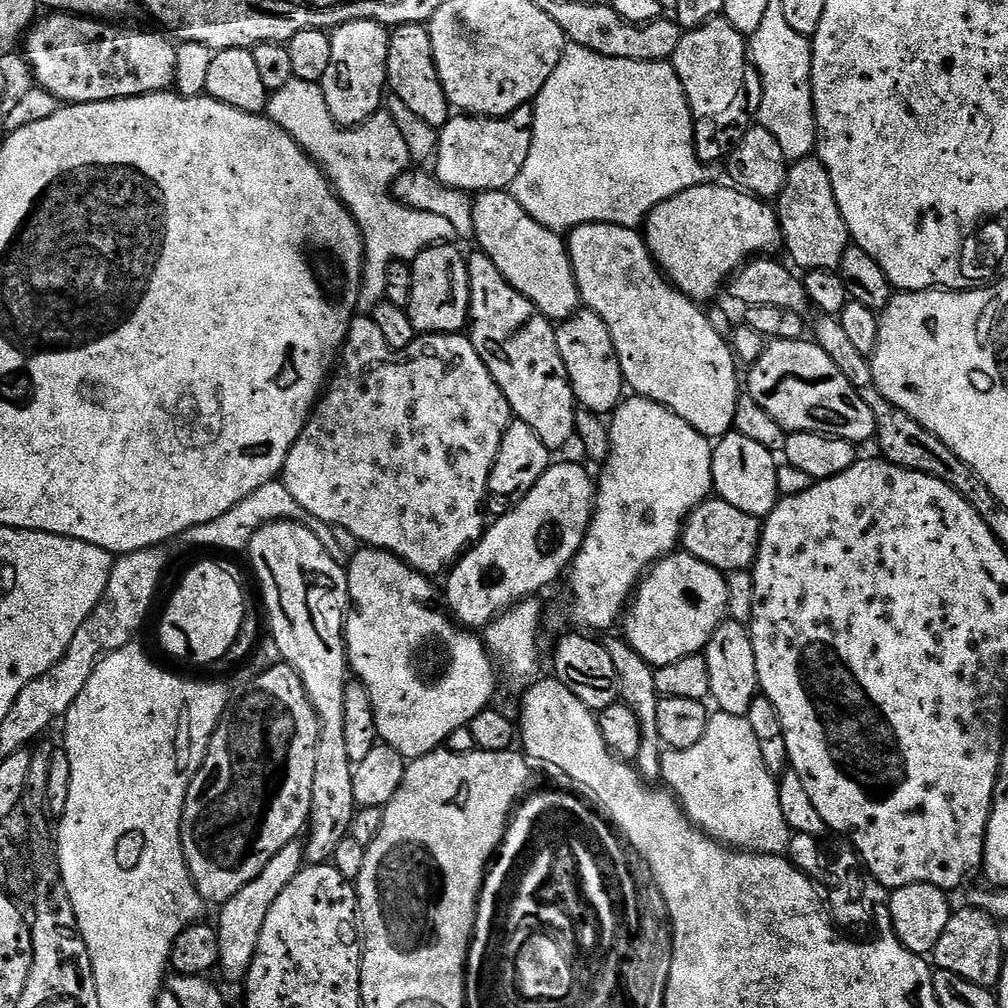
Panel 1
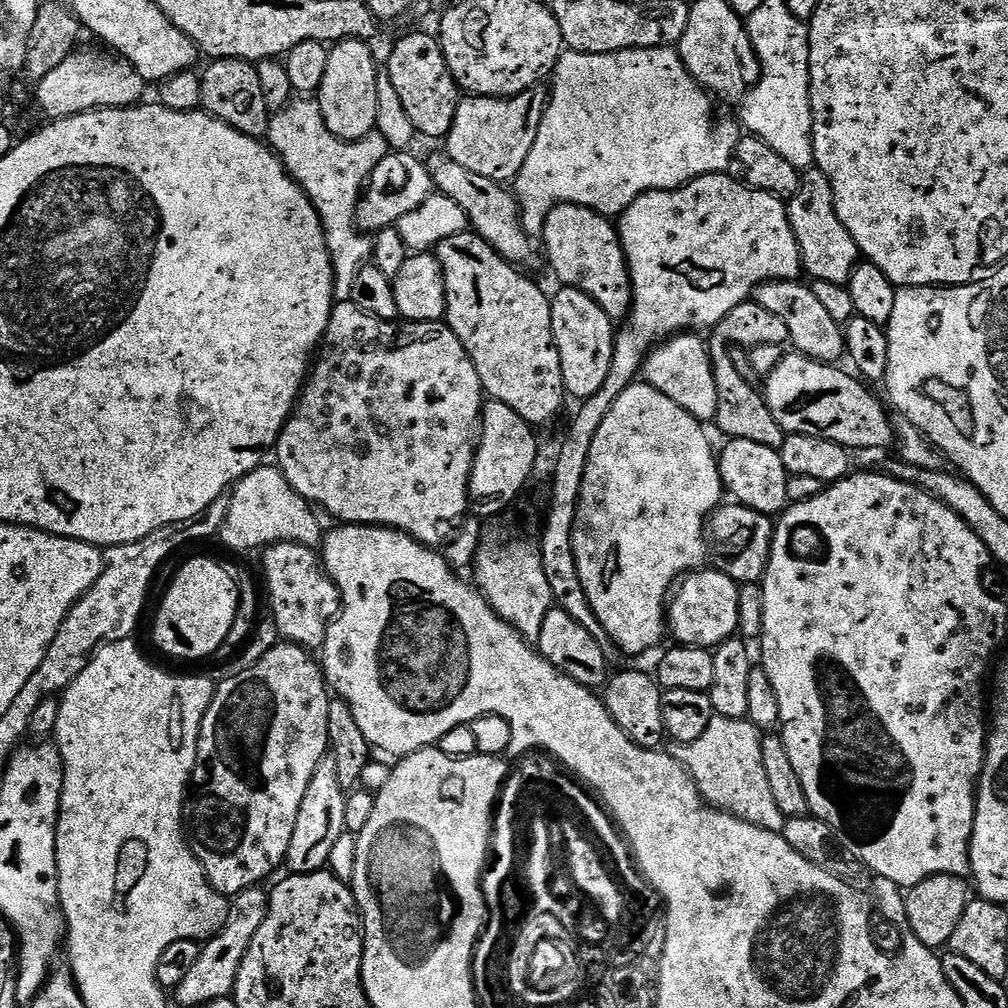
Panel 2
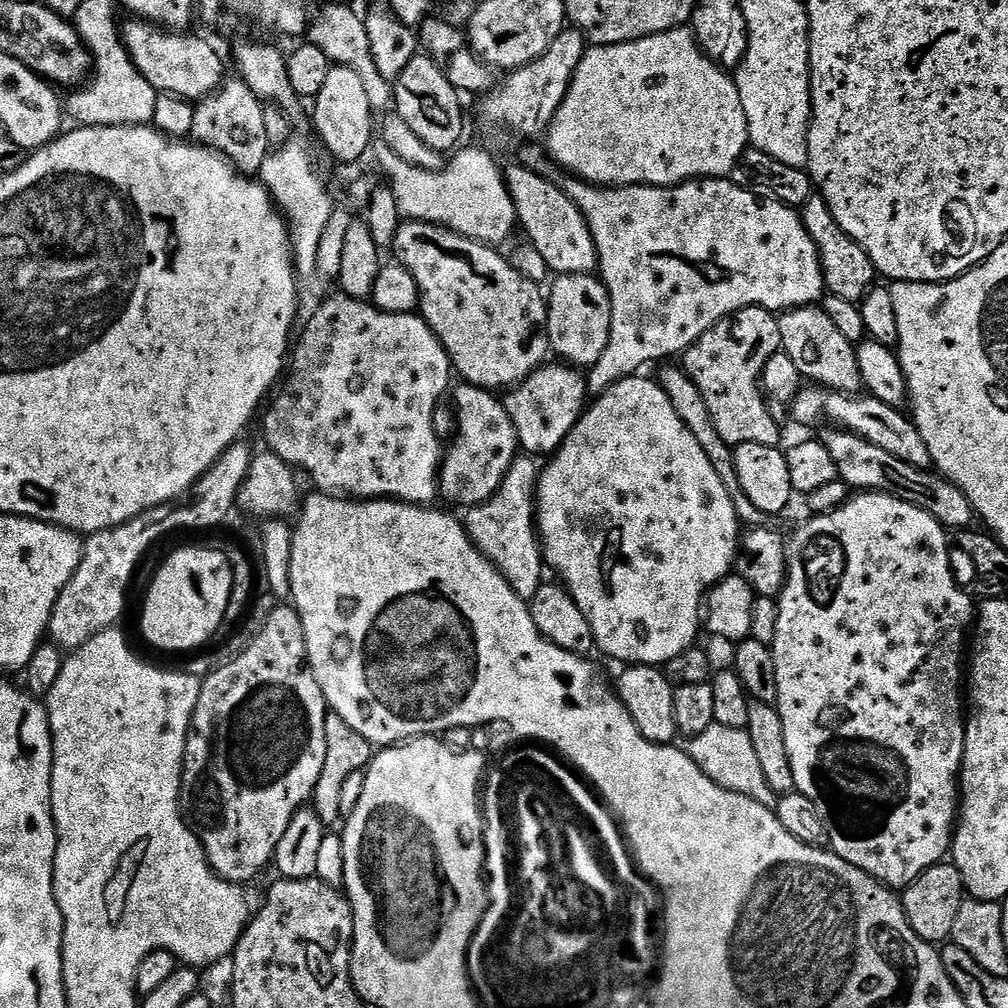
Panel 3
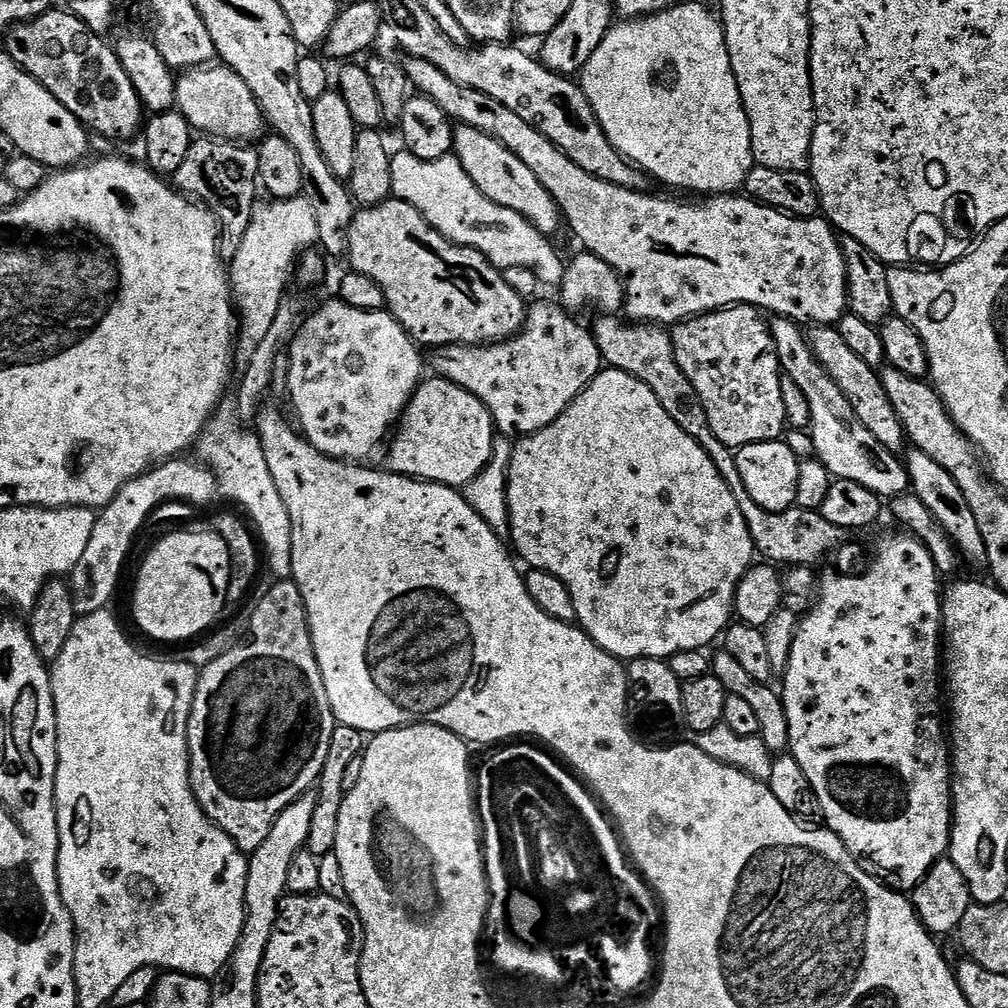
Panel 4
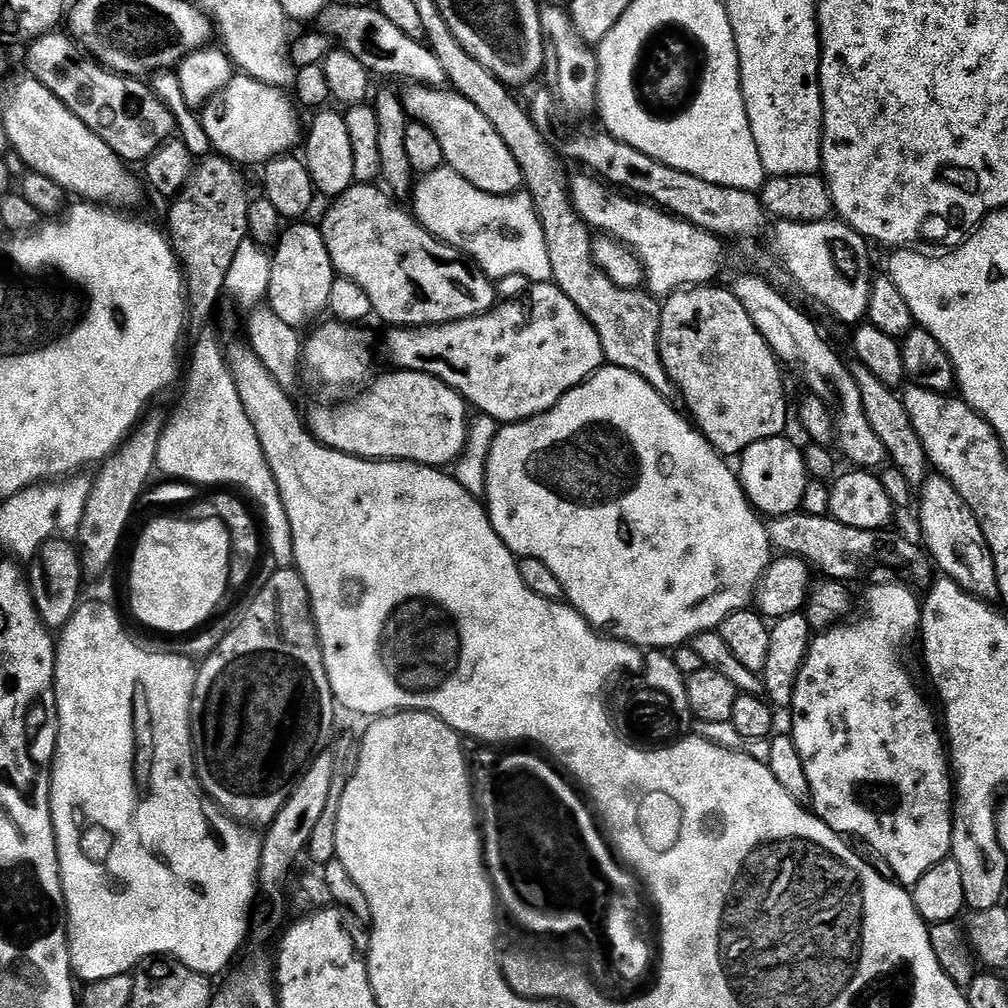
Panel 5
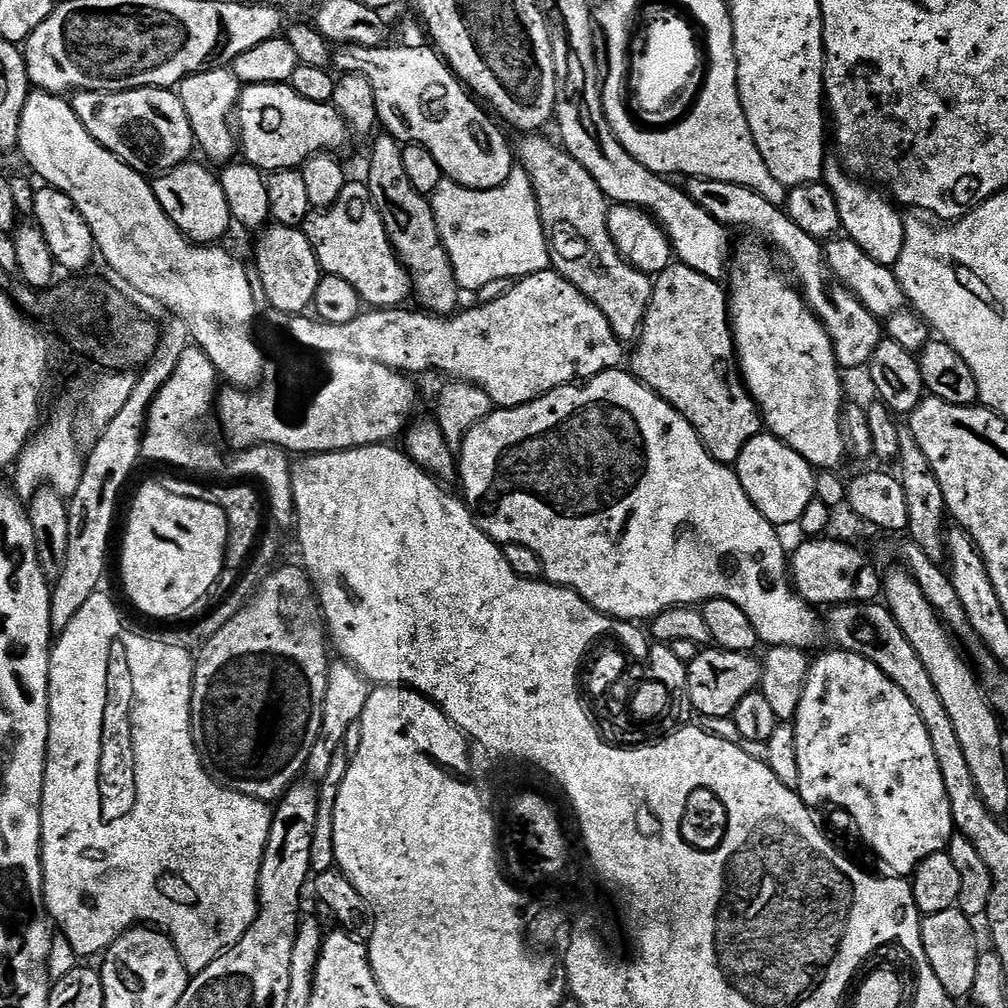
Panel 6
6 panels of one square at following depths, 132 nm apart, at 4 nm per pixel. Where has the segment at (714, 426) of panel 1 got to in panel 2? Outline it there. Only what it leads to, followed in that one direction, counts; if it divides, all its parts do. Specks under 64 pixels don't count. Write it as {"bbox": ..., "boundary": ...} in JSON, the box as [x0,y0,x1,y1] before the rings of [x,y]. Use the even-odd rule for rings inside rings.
{"bbox":[542,204,718,421],"boundary":[[[556,204],[549,212],[547,220],[544,222],[542,233],[544,239],[544,252],[548,255],[548,264],[552,267],[552,272],[566,288],[577,288],[582,290],[582,294],[590,294],[602,310],[613,322],[620,322],[627,317],[632,306],[632,279],[628,273],[628,263],[624,247],[620,241],[620,233],[617,225],[609,217],[601,216],[599,212],[583,208],[577,204]],[[681,334],[671,337],[652,349],[642,369],[643,379],[654,386],[670,402],[678,402],[682,410],[689,412],[695,420],[715,421],[718,414],[718,386],[714,382],[712,353],[709,345],[699,340],[696,334]]]}

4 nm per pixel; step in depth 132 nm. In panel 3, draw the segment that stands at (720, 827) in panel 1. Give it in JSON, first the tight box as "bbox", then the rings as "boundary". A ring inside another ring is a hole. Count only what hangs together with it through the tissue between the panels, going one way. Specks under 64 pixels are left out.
{"bbox":[687,723,778,808],"boundary":[[[714,723],[710,730],[702,730],[702,734],[691,737],[687,744],[688,757],[718,786],[746,798],[754,798],[767,808],[772,808],[777,803],[778,793],[770,790],[770,782],[766,782],[766,777],[762,774],[762,766],[758,762],[747,730]]]}

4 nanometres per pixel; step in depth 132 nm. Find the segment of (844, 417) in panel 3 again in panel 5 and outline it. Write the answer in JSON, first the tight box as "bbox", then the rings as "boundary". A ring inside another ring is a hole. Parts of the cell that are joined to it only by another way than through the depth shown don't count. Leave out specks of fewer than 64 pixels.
{"bbox":[918,475,1000,602],"boundary":[[[929,475],[918,490],[920,496],[920,532],[924,535],[923,547],[926,549],[933,565],[940,568],[947,579],[953,580],[962,590],[985,602],[1000,600],[998,590],[998,574],[994,566],[994,558],[986,538],[982,534],[982,526],[978,526],[978,518],[966,506],[962,494],[950,486],[945,476]]]}

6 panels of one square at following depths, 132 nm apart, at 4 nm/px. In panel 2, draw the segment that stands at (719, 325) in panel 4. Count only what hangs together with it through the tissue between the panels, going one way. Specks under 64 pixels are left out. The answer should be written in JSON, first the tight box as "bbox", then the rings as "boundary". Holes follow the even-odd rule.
{"bbox":[710,302,789,449],"boundary":[[[745,302],[734,306],[722,322],[711,329],[710,351],[712,353],[712,369],[714,370],[714,382],[718,386],[718,414],[714,424],[725,432],[725,437],[734,440],[749,440],[758,442],[762,446],[770,446],[779,449],[784,441],[785,433],[774,422],[774,414],[770,414],[767,402],[763,395],[756,392],[744,381],[742,373],[736,369],[736,364],[732,361],[732,356],[728,353],[731,344],[741,344],[744,350],[751,350],[760,344],[779,344],[781,346],[789,343],[786,322],[778,318],[778,314],[773,314],[766,310],[766,306],[755,302]]]}

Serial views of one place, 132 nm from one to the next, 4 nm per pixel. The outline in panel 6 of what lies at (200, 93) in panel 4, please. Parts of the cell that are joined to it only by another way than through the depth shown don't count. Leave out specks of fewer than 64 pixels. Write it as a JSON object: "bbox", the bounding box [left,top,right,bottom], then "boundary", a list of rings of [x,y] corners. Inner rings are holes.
{"bbox":[234,84,350,174],"boundary":[[[250,84],[241,87],[240,100],[236,103],[234,124],[238,129],[238,148],[243,159],[264,174],[281,172],[284,168],[299,169],[312,156],[332,154],[350,140],[348,127],[338,110],[331,104],[319,104],[302,98],[287,84]]]}

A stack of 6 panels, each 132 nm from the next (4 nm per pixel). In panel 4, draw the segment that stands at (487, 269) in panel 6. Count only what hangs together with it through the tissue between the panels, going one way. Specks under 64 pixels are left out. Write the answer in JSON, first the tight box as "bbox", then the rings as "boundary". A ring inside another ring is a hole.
{"bbox":[408,154,565,286],"boundary":[[[455,154],[442,158],[423,160],[409,155],[408,159],[408,193],[409,204],[454,244],[461,248],[473,248],[483,254],[495,268],[501,270],[510,266],[526,266],[536,271],[541,285],[559,286],[564,277],[565,257],[556,253],[553,241],[536,229],[522,214],[498,206],[470,182],[470,174],[460,165]]]}

